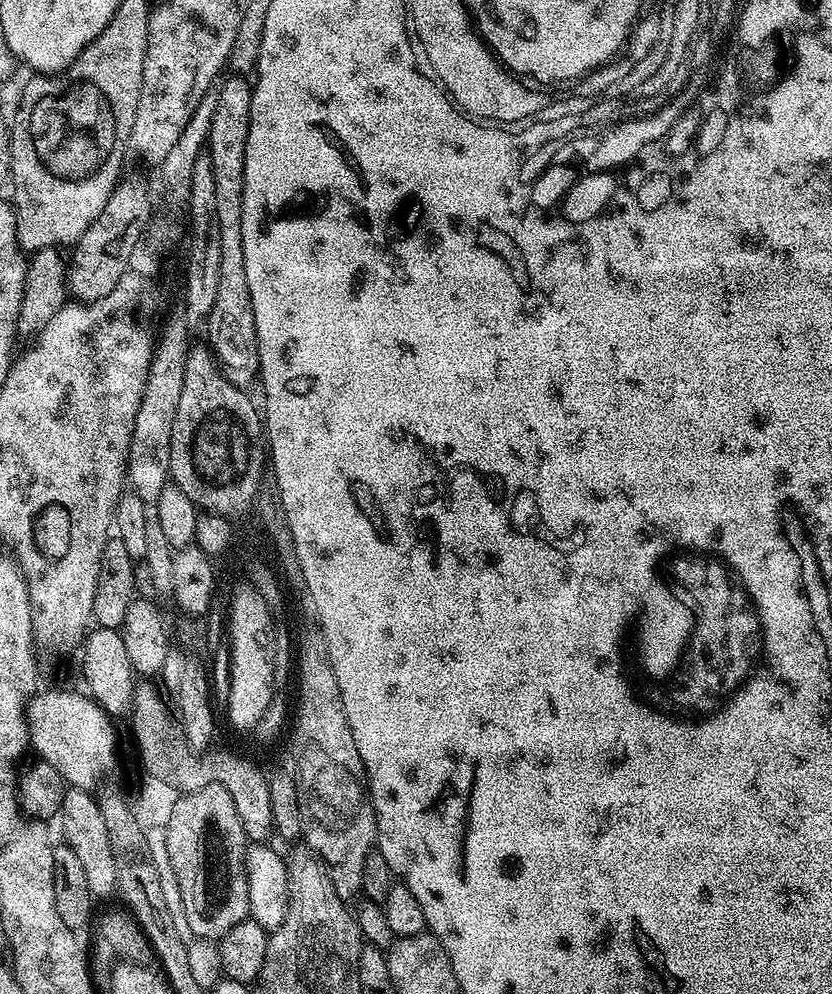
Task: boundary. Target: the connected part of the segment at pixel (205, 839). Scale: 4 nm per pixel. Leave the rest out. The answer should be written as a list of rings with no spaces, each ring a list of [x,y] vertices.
[[[202,784],[193,787],[193,792],[184,792],[179,797],[174,810],[171,811],[170,822],[165,825],[166,830],[166,854],[170,854],[170,866],[174,866],[174,878],[178,878],[178,890],[182,890],[182,906],[186,906],[186,922],[190,922],[190,930],[193,937],[219,941],[220,937],[225,936],[238,922],[249,919],[248,907],[250,906],[250,890],[248,889],[248,850],[250,841],[239,821],[238,811],[234,808],[234,801],[230,796],[229,790],[221,784]]]

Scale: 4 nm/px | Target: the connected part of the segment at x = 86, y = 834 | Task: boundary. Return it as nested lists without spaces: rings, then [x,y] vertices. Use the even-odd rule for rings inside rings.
[[[69,787],[64,793],[58,813],[60,828],[64,831],[63,843],[66,843],[78,854],[86,873],[86,883],[90,886],[93,897],[97,901],[107,896],[115,897],[118,889],[118,866],[114,866],[114,850],[110,850],[110,834],[106,831],[106,821],[102,818],[102,810],[98,810],[95,795],[87,788]]]

